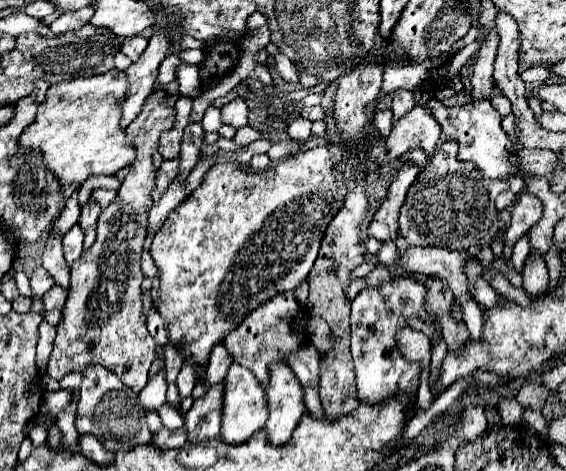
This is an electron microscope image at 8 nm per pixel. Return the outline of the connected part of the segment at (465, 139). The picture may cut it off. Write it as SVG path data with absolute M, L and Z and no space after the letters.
M479 100L467 106L459 106L459 108L447 108L439 116L443 134L459 144L459 160L473 162L485 176L491 176L491 178L503 178L503 176L517 174L515 168L507 162L511 144L509 144L509 136L503 132L499 122L501 122L501 116L491 106L491 100Z

